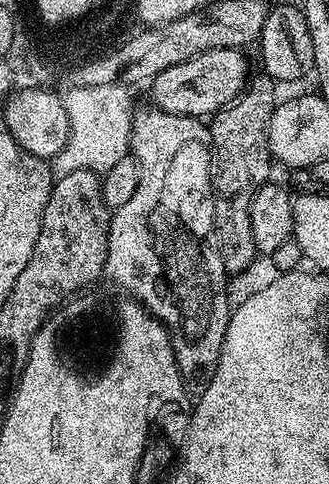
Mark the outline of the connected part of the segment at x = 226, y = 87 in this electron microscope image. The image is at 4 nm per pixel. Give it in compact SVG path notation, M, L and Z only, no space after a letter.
M213 49L204 51L184 63L170 65L168 71L160 71L160 75L156 75L153 79L153 104L172 115L209 118L226 105L232 104L244 92L251 76L246 55L240 49Z

